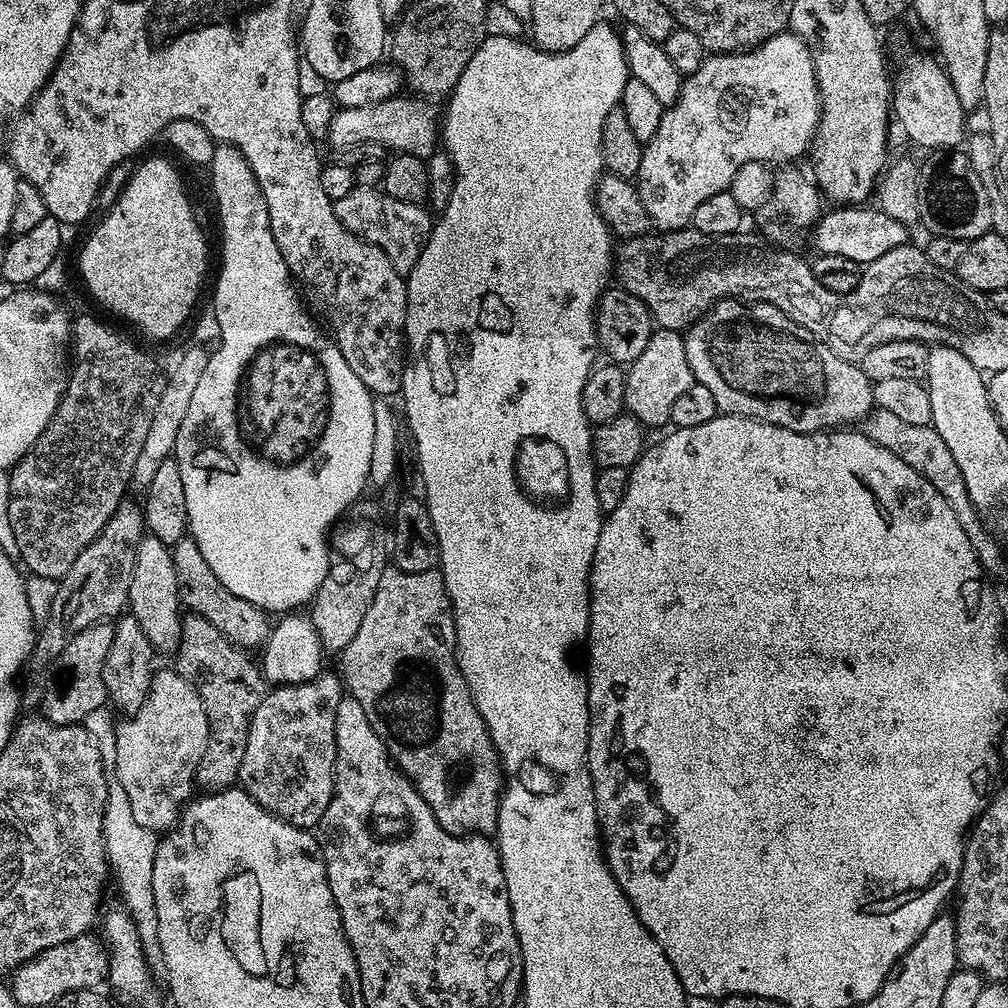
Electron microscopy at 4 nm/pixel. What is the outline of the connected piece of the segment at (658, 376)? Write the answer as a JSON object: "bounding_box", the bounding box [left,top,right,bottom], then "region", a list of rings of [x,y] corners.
{"bounding_box":[625,327,693,429],"region":[[[657,327],[650,342],[646,342],[646,350],[638,354],[634,363],[627,365],[625,409],[649,429],[659,424],[667,425],[674,401],[684,391],[690,390],[693,382],[692,371],[686,360],[683,335],[674,328]]]}

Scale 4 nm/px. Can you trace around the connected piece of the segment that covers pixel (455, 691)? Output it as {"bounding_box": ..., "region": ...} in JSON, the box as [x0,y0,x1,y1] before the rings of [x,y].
{"bounding_box":[342,566,506,836],"region":[[[395,566],[385,567],[378,578],[378,586],[374,590],[374,598],[370,602],[370,610],[366,610],[366,618],[362,618],[362,626],[358,626],[358,634],[350,638],[350,642],[344,647],[342,659],[344,659],[344,672],[342,671],[342,684],[347,695],[354,697],[366,710],[366,718],[370,718],[370,726],[374,726],[374,734],[384,744],[388,756],[393,764],[408,777],[410,783],[416,787],[418,794],[430,806],[434,818],[446,831],[455,836],[471,836],[473,834],[492,834],[496,831],[498,814],[500,813],[500,798],[502,789],[506,783],[506,777],[500,767],[500,758],[496,754],[496,748],[492,745],[492,739],[488,733],[486,722],[482,714],[476,708],[474,698],[466,686],[466,678],[462,678],[460,667],[456,664],[456,653],[451,639],[444,637],[444,627],[450,624],[450,605],[448,591],[444,585],[444,576],[438,570],[431,572],[404,572]]]}

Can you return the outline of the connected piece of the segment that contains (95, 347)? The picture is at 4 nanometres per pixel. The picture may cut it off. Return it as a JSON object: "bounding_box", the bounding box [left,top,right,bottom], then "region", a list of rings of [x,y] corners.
{"bounding_box":[8,316,166,581],"region":[[[80,316],[75,317],[72,320],[72,331],[70,333],[70,344],[74,349],[76,347],[76,360],[74,356],[74,363],[70,368],[70,375],[68,377],[68,388],[64,392],[64,397],[60,400],[60,405],[58,410],[54,414],[54,418],[48,420],[48,425],[46,430],[41,433],[38,439],[36,439],[36,444],[31,450],[24,455],[24,457],[18,461],[16,465],[10,470],[10,475],[8,477],[8,513],[10,514],[10,530],[14,530],[14,542],[18,542],[18,554],[20,555],[19,563],[23,565],[33,576],[41,576],[42,578],[48,578],[55,581],[59,581],[60,577],[64,576],[69,570],[70,566],[74,566],[74,562],[78,558],[78,554],[82,554],[82,550],[86,550],[86,546],[90,546],[90,542],[94,542],[94,538],[100,531],[106,526],[108,519],[114,514],[114,510],[118,510],[118,506],[122,503],[125,503],[126,496],[124,496],[124,491],[129,491],[131,482],[132,482],[132,471],[134,470],[134,462],[138,462],[138,454],[142,450],[142,442],[146,442],[146,433],[150,430],[150,418],[154,418],[154,410],[158,410],[158,398],[162,398],[162,390],[164,389],[164,381],[166,379],[165,373],[162,371],[160,373],[160,368],[135,344],[132,340],[127,340],[120,332],[115,332],[108,324],[103,324],[100,320],[95,320],[92,316]]]}

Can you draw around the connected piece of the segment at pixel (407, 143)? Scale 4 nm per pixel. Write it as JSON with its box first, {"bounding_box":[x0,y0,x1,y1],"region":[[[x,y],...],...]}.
{"bounding_box":[326,94,438,158],"region":[[[407,94],[392,96],[374,106],[340,108],[332,115],[326,143],[335,150],[359,148],[361,144],[381,144],[385,150],[428,158],[438,148],[438,108],[436,112],[434,105],[424,100],[411,100]]]}

